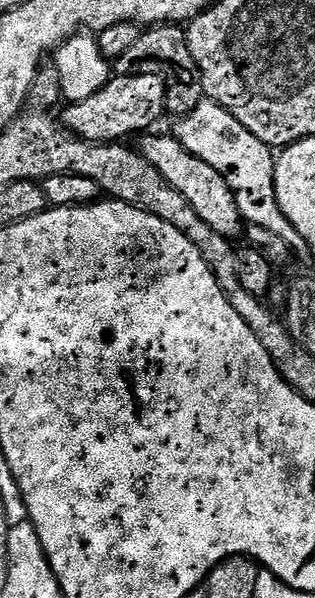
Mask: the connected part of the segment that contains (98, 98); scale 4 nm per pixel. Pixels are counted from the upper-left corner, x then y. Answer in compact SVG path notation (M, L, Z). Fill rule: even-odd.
M122 74L112 76L94 96L67 103L59 111L58 118L72 134L88 142L120 144L128 140L131 134L140 136L151 131L155 127L152 125L160 117L165 117L167 108L168 89L159 74Z

